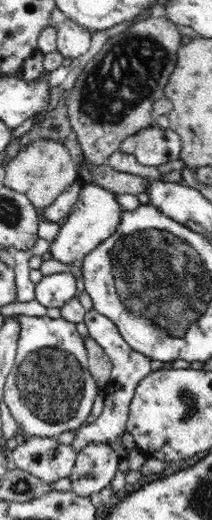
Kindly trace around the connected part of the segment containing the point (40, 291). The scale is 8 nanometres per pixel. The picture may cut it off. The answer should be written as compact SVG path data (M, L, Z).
M71 273L47 275L37 283L35 301L45 309L63 309L71 299L77 299L77 279Z

